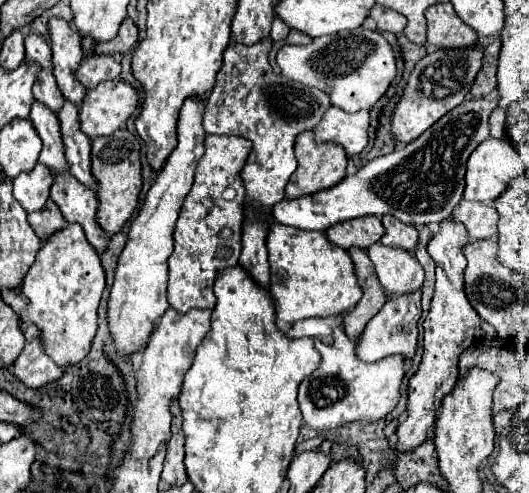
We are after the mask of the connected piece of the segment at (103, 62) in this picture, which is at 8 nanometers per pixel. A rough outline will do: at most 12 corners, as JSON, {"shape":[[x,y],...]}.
{"shape":[[107,54],[81,60],[75,78],[85,88],[115,80],[121,64]]}

